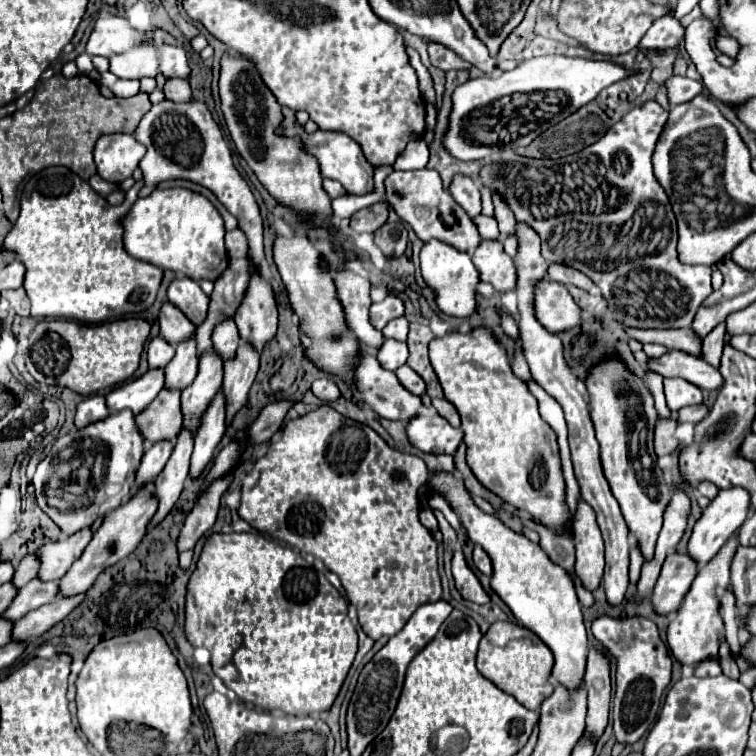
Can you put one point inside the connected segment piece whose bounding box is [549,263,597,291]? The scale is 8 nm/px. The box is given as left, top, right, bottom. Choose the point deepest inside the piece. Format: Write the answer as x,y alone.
567,275

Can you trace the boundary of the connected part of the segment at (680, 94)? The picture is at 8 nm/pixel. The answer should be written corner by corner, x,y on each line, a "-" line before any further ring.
670,76
663,85
667,89
667,99
669,99
671,107
687,103
689,99
693,99
695,95
701,93
701,83
687,79
686,76

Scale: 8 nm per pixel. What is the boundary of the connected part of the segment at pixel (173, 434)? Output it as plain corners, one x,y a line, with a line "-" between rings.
163,389
159,397
155,397
155,403
143,411
143,415
135,417
137,429
143,435
145,441
157,443
157,441
175,441
181,431
181,411
179,411
179,395
177,391

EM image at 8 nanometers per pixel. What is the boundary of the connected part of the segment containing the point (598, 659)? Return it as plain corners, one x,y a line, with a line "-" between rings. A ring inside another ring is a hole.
589,649
589,655
587,655
585,689
587,689
587,697
589,697
585,735
599,739
607,727
611,681
609,681
609,661
603,653
599,653
595,649

